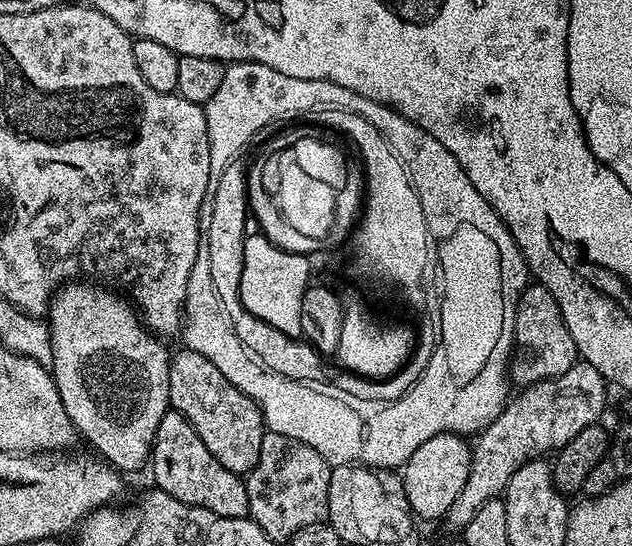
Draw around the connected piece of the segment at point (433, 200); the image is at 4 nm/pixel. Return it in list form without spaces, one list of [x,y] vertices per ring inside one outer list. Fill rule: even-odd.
[[[236,61],[226,65],[224,79],[220,79],[220,88],[216,95],[205,103],[206,122],[208,123],[208,139],[210,147],[218,147],[218,151],[236,151],[236,147],[245,150],[254,133],[274,125],[277,121],[293,122],[293,117],[302,117],[305,113],[326,113],[331,111],[348,111],[352,115],[360,115],[390,144],[390,150],[399,163],[406,169],[410,181],[414,184],[416,195],[420,199],[420,207],[424,207],[426,232],[429,240],[441,244],[442,261],[446,259],[447,293],[445,318],[437,322],[436,333],[439,333],[438,346],[430,357],[430,362],[422,369],[422,374],[414,377],[414,386],[399,401],[392,401],[377,407],[359,407],[353,400],[339,395],[337,392],[325,393],[322,387],[314,383],[293,381],[279,373],[266,370],[264,363],[253,351],[248,351],[244,343],[236,335],[232,327],[232,319],[224,311],[220,303],[220,295],[216,295],[216,286],[212,283],[212,270],[206,248],[199,248],[196,261],[192,263],[192,271],[188,275],[186,291],[186,307],[184,310],[184,326],[180,334],[183,346],[209,359],[220,370],[220,375],[232,383],[258,404],[262,412],[262,424],[269,432],[276,435],[288,435],[288,439],[296,439],[312,451],[316,451],[330,466],[363,465],[371,469],[397,470],[405,466],[407,459],[430,437],[441,433],[457,433],[459,435],[477,435],[488,428],[498,418],[500,411],[508,400],[506,385],[510,359],[514,348],[514,312],[518,296],[528,284],[526,261],[522,251],[506,230],[506,224],[496,215],[484,195],[472,187],[472,179],[460,167],[460,163],[440,143],[440,139],[432,139],[428,131],[424,131],[416,123],[412,123],[397,109],[373,101],[364,95],[356,95],[356,91],[348,91],[348,87],[340,87],[340,83],[332,83],[324,79],[292,79],[292,75],[284,75],[264,63],[255,61]],[[450,249],[458,249],[468,259],[468,281],[464,265],[450,265]]]

